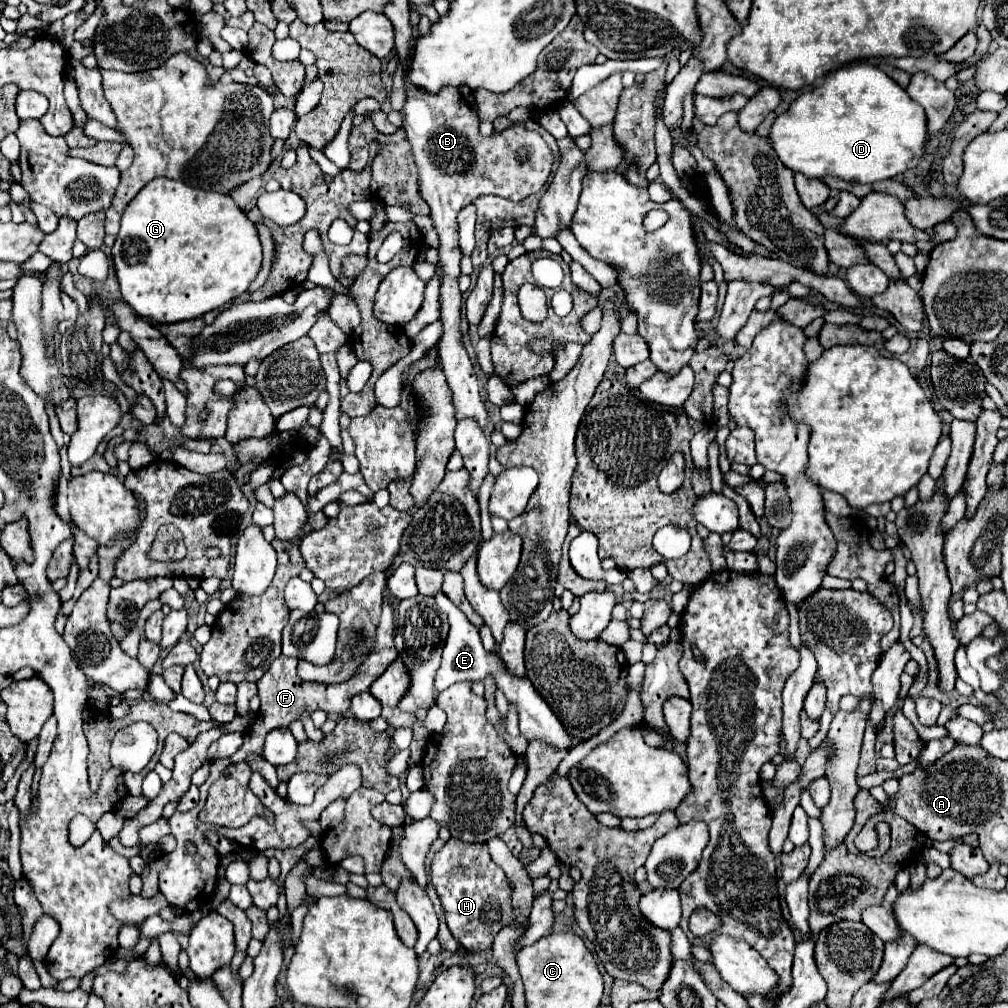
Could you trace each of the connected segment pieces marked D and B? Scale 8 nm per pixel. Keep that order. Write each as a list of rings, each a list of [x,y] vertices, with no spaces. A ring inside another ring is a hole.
[[[869,63],[845,65],[829,73],[823,83],[807,93],[801,93],[787,111],[779,113],[769,129],[769,141],[781,163],[791,171],[799,171],[809,179],[821,179],[825,175],[841,177],[845,181],[875,183],[881,179],[891,179],[905,169],[917,165],[923,145],[927,141],[925,115],[917,107],[905,89],[897,87],[881,69]]]
[[[403,79],[405,85],[405,105],[401,109],[403,129],[407,133],[407,141],[411,143],[411,151],[415,157],[415,165],[419,171],[419,191],[421,197],[431,207],[431,219],[439,233],[439,321],[443,325],[439,337],[439,359],[443,365],[443,373],[447,385],[453,393],[455,419],[475,417],[481,427],[487,425],[487,411],[479,395],[479,381],[473,369],[473,363],[465,351],[463,335],[461,335],[461,291],[459,291],[459,263],[461,263],[461,247],[457,233],[457,215],[463,207],[479,199],[481,195],[499,195],[509,201],[521,201],[533,193],[537,193],[551,173],[553,153],[549,145],[541,139],[539,133],[523,129],[521,125],[513,125],[499,133],[497,137],[481,137],[479,119],[469,109],[467,99],[451,85],[441,87],[439,93],[431,95],[421,87],[415,87],[411,81]],[[525,149],[527,159],[519,157],[519,151]]]

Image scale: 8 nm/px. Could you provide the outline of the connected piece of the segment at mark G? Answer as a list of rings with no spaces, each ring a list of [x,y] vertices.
[[[157,177],[147,183],[125,207],[121,231],[111,247],[111,255],[125,303],[129,303],[139,317],[153,323],[175,323],[203,317],[207,311],[223,307],[249,289],[263,261],[257,229],[233,203],[231,195],[193,189],[183,181],[167,177]]]

